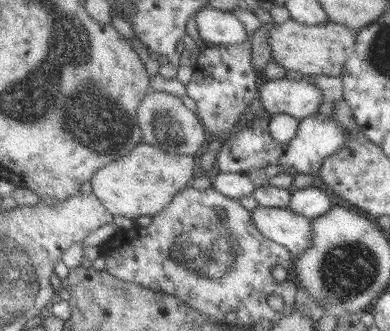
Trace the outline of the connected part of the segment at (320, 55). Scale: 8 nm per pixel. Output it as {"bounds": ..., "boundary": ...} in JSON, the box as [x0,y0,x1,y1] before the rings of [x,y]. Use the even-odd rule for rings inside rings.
{"bounds":[267,18,356,77],"boundary":[[[290,18],[281,24],[267,27],[269,38],[267,45],[271,51],[270,57],[283,70],[293,70],[304,75],[325,75],[338,77],[343,63],[352,54],[356,44],[356,31],[331,21],[323,24],[299,24]]]}

